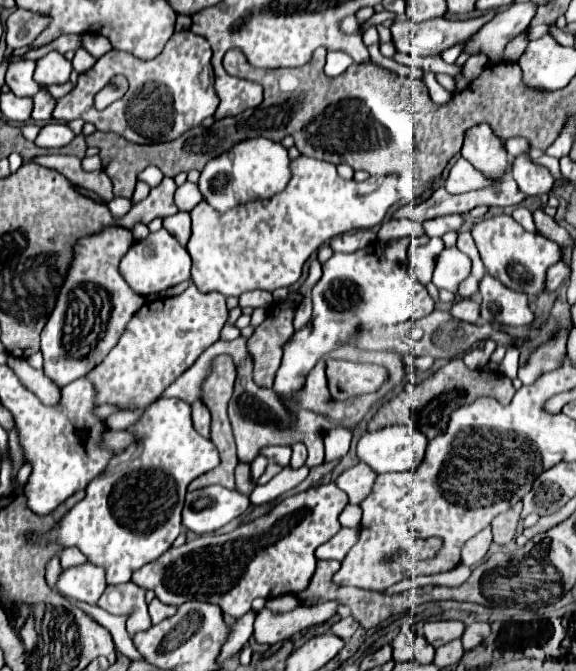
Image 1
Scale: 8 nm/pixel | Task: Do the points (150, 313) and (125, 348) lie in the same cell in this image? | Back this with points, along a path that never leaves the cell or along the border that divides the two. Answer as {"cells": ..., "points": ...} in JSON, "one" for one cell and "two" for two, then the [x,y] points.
{"cells":"one","points":[[145,343]]}

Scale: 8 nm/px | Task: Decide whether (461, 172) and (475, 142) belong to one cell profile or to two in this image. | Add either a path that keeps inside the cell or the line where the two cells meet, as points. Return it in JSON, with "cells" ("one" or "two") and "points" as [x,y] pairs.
{"cells":"two","points":[[461,156],[482,173],[486,179],[498,181]]}

